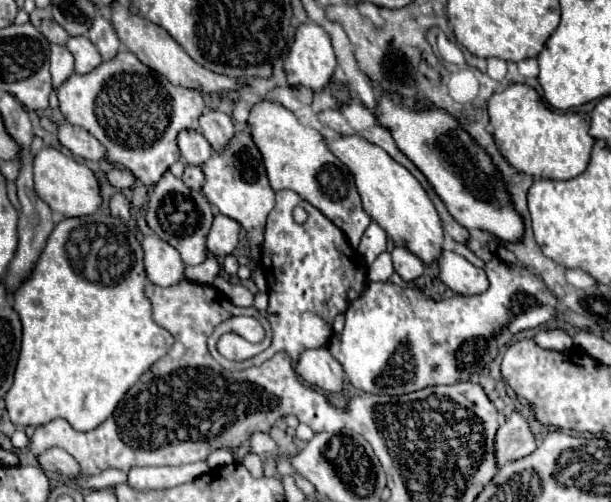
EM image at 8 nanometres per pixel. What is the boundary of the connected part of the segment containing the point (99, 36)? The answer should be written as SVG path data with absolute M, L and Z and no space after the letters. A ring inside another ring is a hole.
M96 17L94 23L92 23L92 29L90 29L90 35L88 39L98 47L100 55L104 61L110 61L118 55L118 47L120 47L120 41L112 29L112 23L106 19L106 17Z

